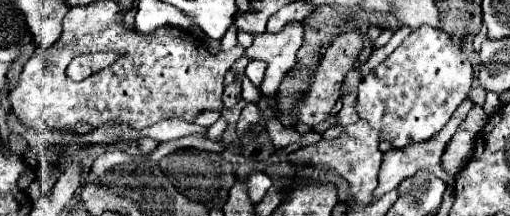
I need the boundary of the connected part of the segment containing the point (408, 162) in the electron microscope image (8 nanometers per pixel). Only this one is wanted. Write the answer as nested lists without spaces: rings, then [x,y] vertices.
[[[465,99],[465,101],[459,105],[459,109],[453,113],[453,117],[449,119],[449,123],[447,123],[431,141],[425,141],[425,143],[419,143],[419,145],[407,145],[407,147],[403,147],[403,149],[391,149],[391,151],[387,151],[387,153],[383,155],[383,165],[381,165],[381,175],[379,175],[379,185],[377,185],[377,189],[375,189],[375,197],[381,197],[383,193],[393,191],[393,189],[399,185],[401,179],[411,177],[417,169],[427,169],[427,171],[431,171],[433,175],[441,177],[445,183],[453,183],[453,177],[449,177],[447,173],[441,171],[441,155],[443,155],[443,151],[445,151],[445,145],[449,143],[449,139],[453,137],[453,133],[459,129],[459,125],[463,123],[463,119],[467,117],[467,113],[469,113],[473,107],[475,107],[475,103],[473,103],[471,99]]]

